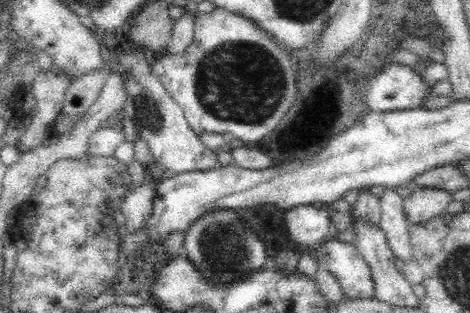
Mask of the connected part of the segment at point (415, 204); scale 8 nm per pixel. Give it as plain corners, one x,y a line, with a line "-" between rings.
408,183
410,195
403,200
403,209
409,224
422,224
447,211
453,198
442,189
424,188

